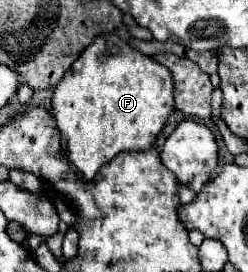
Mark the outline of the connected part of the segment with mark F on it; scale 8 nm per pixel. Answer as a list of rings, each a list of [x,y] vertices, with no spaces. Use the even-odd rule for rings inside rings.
[[[115,32],[101,34],[65,72],[51,100],[63,150],[73,166],[93,180],[103,164],[125,150],[147,150],[175,112],[173,74],[155,58],[141,54]]]

